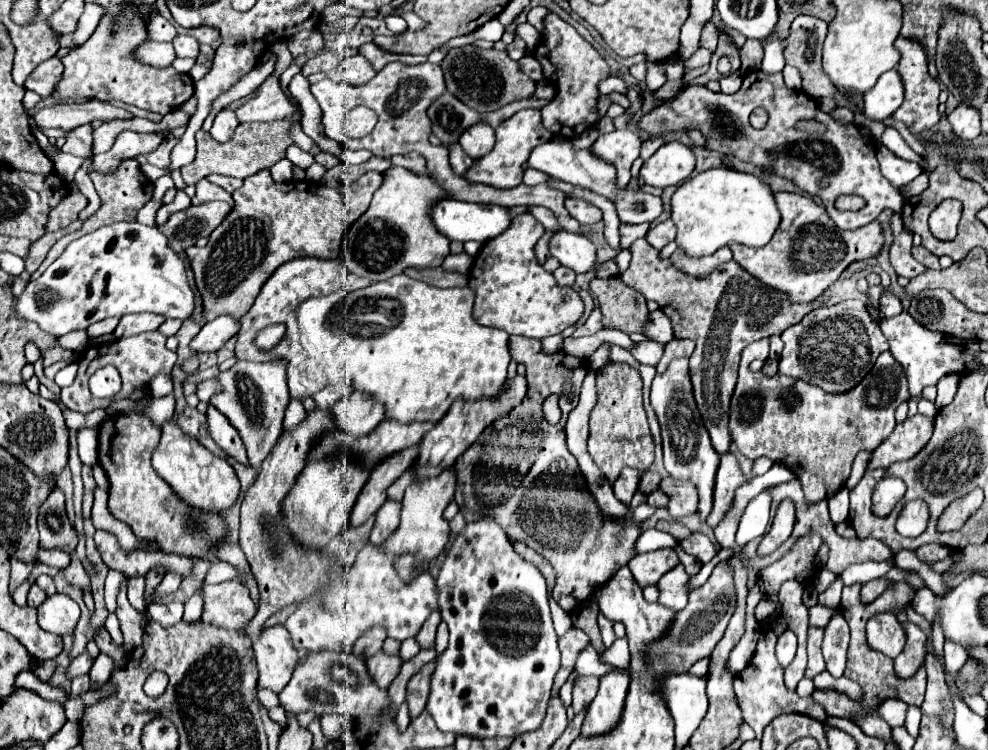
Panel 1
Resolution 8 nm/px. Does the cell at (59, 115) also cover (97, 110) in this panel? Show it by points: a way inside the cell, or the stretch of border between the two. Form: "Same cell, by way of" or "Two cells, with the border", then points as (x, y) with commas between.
Same cell, by way of (78, 115)

